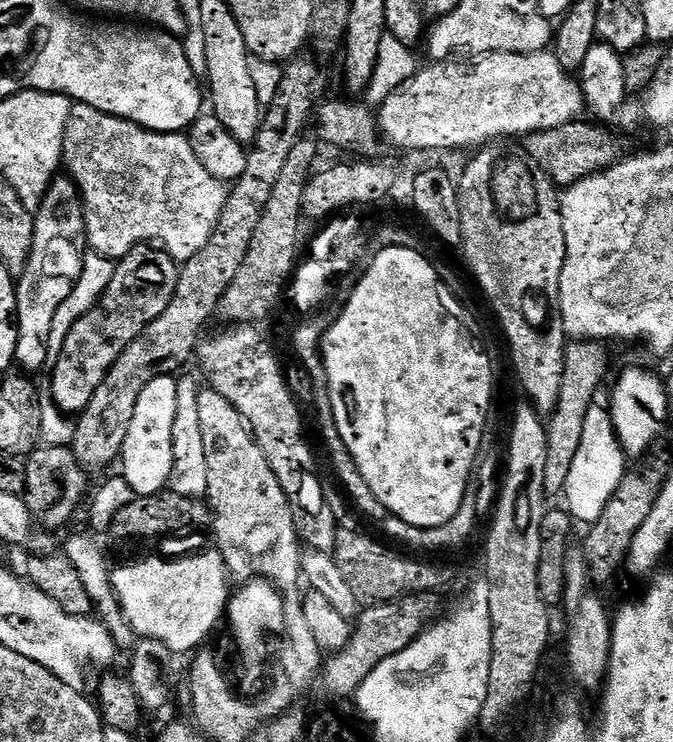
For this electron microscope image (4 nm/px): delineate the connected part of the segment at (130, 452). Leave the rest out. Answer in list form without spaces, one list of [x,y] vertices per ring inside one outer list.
[[[172,374],[156,376],[138,394],[138,406],[134,406],[134,418],[130,418],[130,430],[126,430],[126,442],[118,460],[124,469],[124,481],[137,497],[154,495],[169,487],[171,467],[174,463],[173,429],[177,413],[177,377]]]

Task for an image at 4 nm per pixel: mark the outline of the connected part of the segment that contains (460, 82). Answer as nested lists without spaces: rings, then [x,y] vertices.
[[[545,50],[538,53],[486,53],[475,58],[449,58],[429,63],[429,68],[421,67],[415,76],[410,77],[398,90],[391,92],[384,103],[378,108],[378,127],[383,139],[388,140],[396,148],[409,148],[412,152],[428,152],[431,148],[462,148],[470,144],[483,145],[485,142],[493,141],[495,138],[520,138],[532,135],[533,132],[552,130],[554,126],[572,124],[580,115],[584,116],[586,109],[581,92],[581,82],[575,75],[570,74],[569,69],[560,65],[555,51]]]

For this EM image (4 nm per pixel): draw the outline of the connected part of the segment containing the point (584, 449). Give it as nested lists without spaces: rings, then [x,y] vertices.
[[[593,406],[588,409],[582,426],[582,440],[578,442],[578,452],[570,462],[568,477],[564,483],[562,500],[573,521],[581,520],[584,526],[591,526],[606,508],[606,502],[622,482],[626,471],[624,449],[612,425],[612,418],[607,407]]]

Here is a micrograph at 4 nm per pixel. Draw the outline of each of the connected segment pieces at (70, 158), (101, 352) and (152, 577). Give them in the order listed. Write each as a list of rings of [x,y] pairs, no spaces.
[[[73,103],[70,110],[70,118],[66,122],[66,130],[64,131],[64,158],[63,167],[66,169],[67,175],[76,184],[76,189],[80,191],[80,200],[84,204],[84,234],[86,244],[95,255],[104,256],[107,260],[120,262],[125,259],[124,256],[131,250],[135,244],[144,244],[149,240],[152,244],[161,244],[170,251],[184,252],[183,254],[191,254],[197,252],[202,246],[206,246],[206,242],[212,237],[214,226],[218,226],[218,218],[222,214],[222,206],[228,197],[228,188],[225,181],[216,180],[207,172],[202,162],[198,160],[198,155],[194,152],[194,147],[187,135],[179,132],[152,132],[148,128],[138,126],[129,120],[123,120],[117,116],[106,114],[102,110],[94,110],[94,106],[89,104]]]
[[[116,264],[114,278],[102,294],[102,298],[66,334],[60,355],[55,357],[56,369],[52,372],[52,396],[55,407],[65,414],[79,414],[94,398],[94,390],[102,383],[102,378],[118,362],[118,354],[162,314],[166,303],[166,292],[156,288],[156,272],[144,264]]]
[[[209,550],[209,552],[200,552],[197,556],[184,556],[181,560],[140,560],[137,564],[124,564],[120,569],[115,569],[112,572],[112,588],[116,591],[116,600],[120,603],[120,609],[124,611],[124,616],[128,620],[128,625],[132,627],[133,633],[137,637],[148,637],[150,639],[157,639],[158,642],[165,645],[169,653],[174,652],[188,652],[192,654],[201,647],[200,644],[207,638],[208,634],[215,630],[216,623],[221,623],[222,613],[227,609],[228,601],[230,599],[230,588],[228,592],[228,583],[230,583],[230,577],[228,574],[228,567],[224,564],[222,554],[215,550]]]

